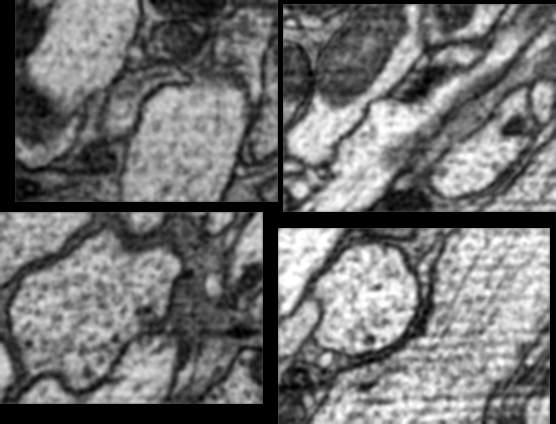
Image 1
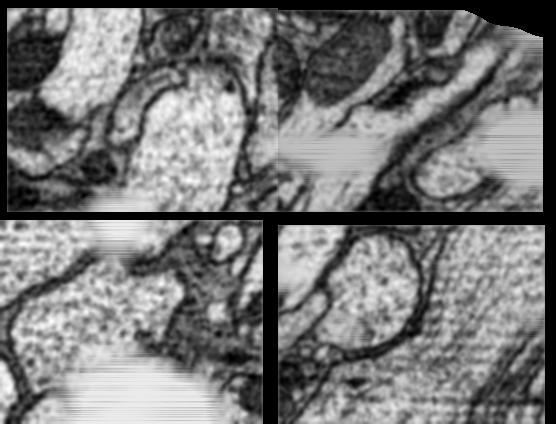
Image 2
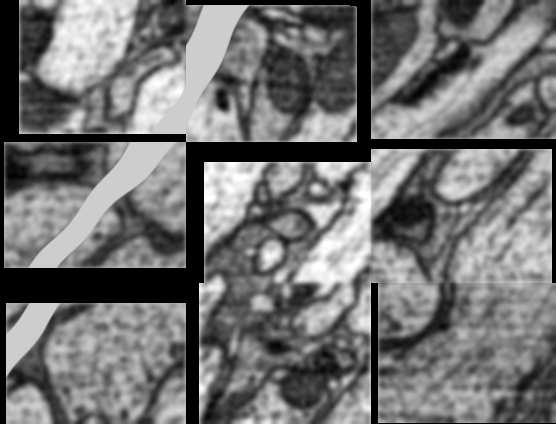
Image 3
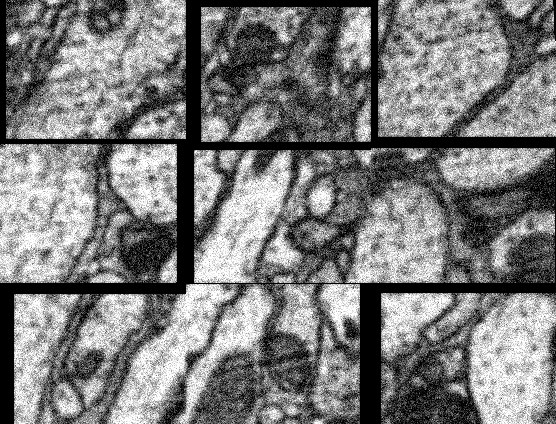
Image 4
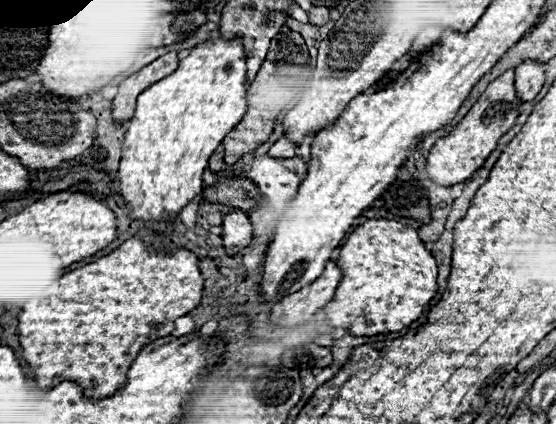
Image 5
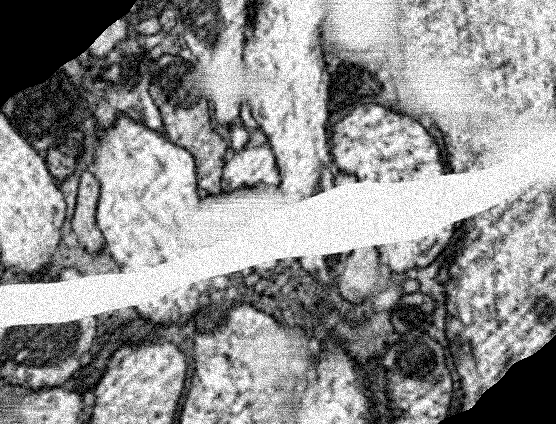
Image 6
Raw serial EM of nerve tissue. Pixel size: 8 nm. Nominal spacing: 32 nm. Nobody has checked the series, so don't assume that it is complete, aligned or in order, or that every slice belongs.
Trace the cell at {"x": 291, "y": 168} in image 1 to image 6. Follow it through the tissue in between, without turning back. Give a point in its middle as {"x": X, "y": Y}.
{"x": 240, "y": 135}

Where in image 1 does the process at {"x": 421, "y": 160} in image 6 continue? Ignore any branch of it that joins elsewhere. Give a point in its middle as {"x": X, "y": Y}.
{"x": 369, "y": 298}

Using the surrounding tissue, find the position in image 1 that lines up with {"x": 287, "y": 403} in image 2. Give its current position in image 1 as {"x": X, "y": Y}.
{"x": 299, "y": 409}

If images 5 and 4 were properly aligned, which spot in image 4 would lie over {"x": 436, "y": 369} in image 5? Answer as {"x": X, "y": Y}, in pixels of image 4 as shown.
{"x": 92, "y": 87}

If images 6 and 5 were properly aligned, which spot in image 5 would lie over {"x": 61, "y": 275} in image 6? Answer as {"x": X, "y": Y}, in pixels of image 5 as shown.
{"x": 82, "y": 111}

